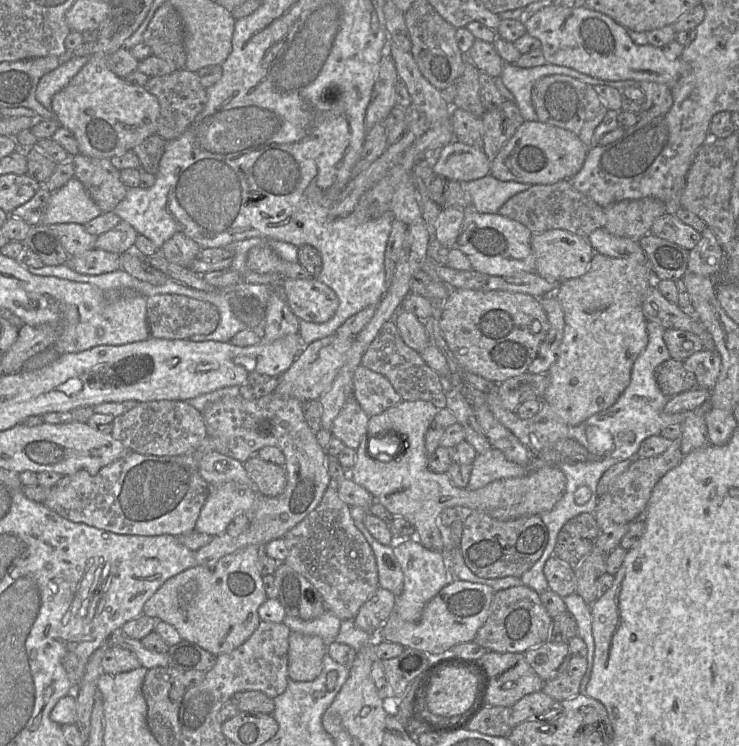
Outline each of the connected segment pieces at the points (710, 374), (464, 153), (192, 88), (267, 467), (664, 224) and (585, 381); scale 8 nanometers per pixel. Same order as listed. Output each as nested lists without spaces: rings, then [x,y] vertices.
[[[703,349],[683,363],[688,371],[695,374],[697,387],[712,391],[720,373],[721,361],[721,356],[715,349]]]
[[[454,139],[434,155],[432,168],[438,176],[467,182],[489,175],[491,161],[482,149]]]
[[[185,68],[162,76],[152,76],[144,87],[158,99],[160,116],[156,134],[166,141],[181,136],[207,102],[206,88],[202,86],[198,75]]]
[[[257,454],[251,456],[243,464],[259,495],[275,497],[284,491],[287,484],[284,466],[265,461]]]
[[[664,213],[654,221],[650,233],[688,251],[691,251],[702,238],[700,232],[683,223],[676,215],[668,213]]]
[[[594,253],[588,270],[583,276],[563,281],[558,285],[556,291],[554,292],[554,296],[557,298],[563,309],[565,327],[563,338],[558,350],[558,357],[555,363],[549,368],[548,372],[545,373],[548,377],[548,383],[542,402],[548,404],[568,426],[579,425],[590,416],[608,409],[615,404],[624,390],[628,387],[631,380],[633,364],[648,344],[648,321],[644,316],[642,304],[646,291],[652,284],[654,284],[654,282],[653,272],[649,260],[648,262],[637,262],[632,258],[611,258],[599,253]]]

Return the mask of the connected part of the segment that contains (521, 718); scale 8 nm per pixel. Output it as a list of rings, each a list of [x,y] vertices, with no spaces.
[[[542,690],[522,697],[511,707],[511,729],[530,718],[537,718],[550,712],[555,715],[557,704],[558,702]]]

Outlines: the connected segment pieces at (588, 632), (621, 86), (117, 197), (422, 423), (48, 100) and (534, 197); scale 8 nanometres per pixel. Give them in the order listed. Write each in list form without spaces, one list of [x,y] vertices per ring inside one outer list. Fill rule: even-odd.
[[[576,593],[563,598],[566,610],[575,618],[577,623],[577,636],[580,637],[587,647],[587,669],[580,683],[580,693],[585,694],[586,686],[589,682],[593,658],[594,658],[594,638],[592,635],[592,615],[590,605]]]
[[[505,63],[500,78],[506,88],[514,95],[515,103],[525,121],[538,121],[538,116],[531,101],[532,87],[540,78],[555,74],[573,77],[593,87],[599,85],[609,86],[621,92],[627,87],[636,86],[638,84],[634,80],[601,80],[572,68],[553,64],[545,64],[533,68],[521,68],[515,64]]]
[[[78,153],[72,156],[72,162],[74,177],[84,185],[92,200],[102,212],[112,212],[119,202],[125,198],[128,187],[124,185],[120,178],[120,170],[111,164],[110,159],[93,158]]]
[[[401,401],[381,414],[369,418],[367,433],[356,451],[349,477],[372,494],[394,517],[402,517],[415,528],[415,538],[431,551],[445,551],[445,530],[439,523],[440,513],[447,508],[460,511],[478,510],[492,518],[507,521],[523,516],[540,515],[551,510],[562,498],[566,477],[556,466],[543,466],[527,476],[495,480],[481,489],[470,491],[455,487],[447,473],[434,473],[428,468],[425,434],[439,409],[427,401]],[[378,440],[396,448],[394,457],[376,458],[371,454]]]
[[[80,56],[70,59],[56,69],[44,75],[38,82],[36,99],[48,110],[52,110],[53,96],[65,88],[70,80],[89,61],[90,56]]]
[[[569,180],[554,184],[532,185],[527,190],[511,197],[497,213],[520,222],[533,234],[551,229],[562,229],[588,238],[593,231],[604,228],[606,224],[604,208],[576,190]]]

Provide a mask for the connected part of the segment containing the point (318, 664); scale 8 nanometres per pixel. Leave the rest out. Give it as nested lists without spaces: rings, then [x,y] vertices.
[[[291,632],[288,651],[288,677],[294,681],[313,681],[323,668],[327,645],[316,635]]]

